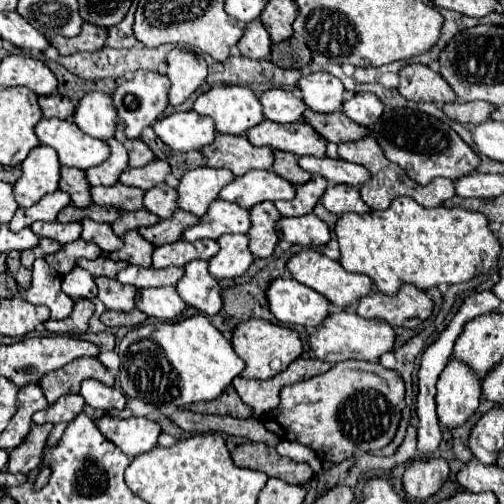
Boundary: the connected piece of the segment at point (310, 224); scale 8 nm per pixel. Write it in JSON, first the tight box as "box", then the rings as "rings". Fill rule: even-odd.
{"box":[276,213,330,247],"rings":[[[314,213],[302,217],[280,217],[276,223],[278,233],[296,245],[302,247],[320,247],[330,241],[330,229]]]}

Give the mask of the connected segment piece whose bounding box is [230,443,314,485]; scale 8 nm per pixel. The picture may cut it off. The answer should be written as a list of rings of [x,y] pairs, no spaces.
[[[242,443],[230,455],[236,467],[258,469],[268,477],[278,477],[290,485],[304,485],[314,477],[308,463],[296,463],[290,457],[282,457],[264,443]]]

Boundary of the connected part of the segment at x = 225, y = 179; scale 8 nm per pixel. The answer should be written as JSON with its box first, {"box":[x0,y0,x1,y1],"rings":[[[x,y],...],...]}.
{"box":[178,167,234,215],"rings":[[[198,167],[186,171],[178,181],[178,207],[194,213],[204,215],[208,203],[218,197],[220,187],[228,185],[234,179],[232,171],[228,169],[214,169],[214,167]]]}

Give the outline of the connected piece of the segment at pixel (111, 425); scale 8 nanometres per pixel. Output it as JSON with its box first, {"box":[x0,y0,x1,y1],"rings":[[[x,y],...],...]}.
{"box":[96,415,160,457],"rings":[[[104,415],[96,419],[96,425],[104,433],[104,437],[110,439],[116,447],[120,447],[128,457],[136,457],[156,447],[160,435],[158,423],[146,417],[118,419],[118,417]]]}

